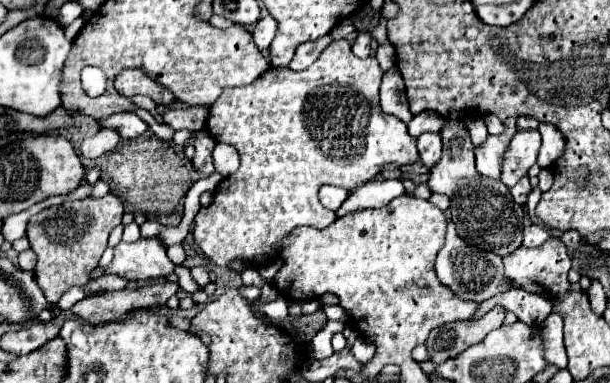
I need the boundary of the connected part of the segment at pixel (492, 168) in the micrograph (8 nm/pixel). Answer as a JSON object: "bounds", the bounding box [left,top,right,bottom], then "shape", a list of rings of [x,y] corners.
{"bounds":[475,117,515,179],"shape":[[[509,117],[505,123],[505,133],[503,135],[489,135],[483,145],[475,147],[475,157],[477,157],[477,171],[485,177],[499,179],[501,177],[501,155],[507,149],[507,143],[515,135],[515,119]]]}

